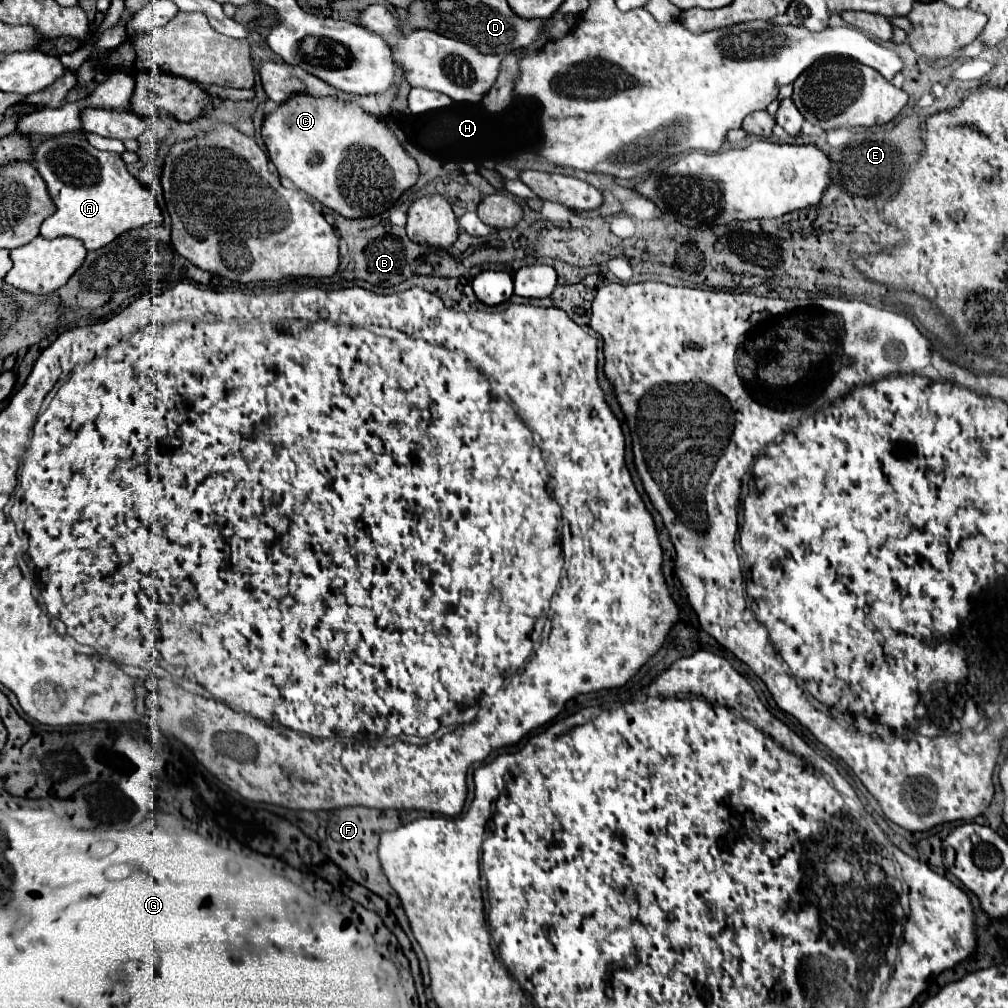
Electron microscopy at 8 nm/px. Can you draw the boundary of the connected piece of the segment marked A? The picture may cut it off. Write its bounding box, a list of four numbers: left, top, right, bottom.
[33,133,163,251]

